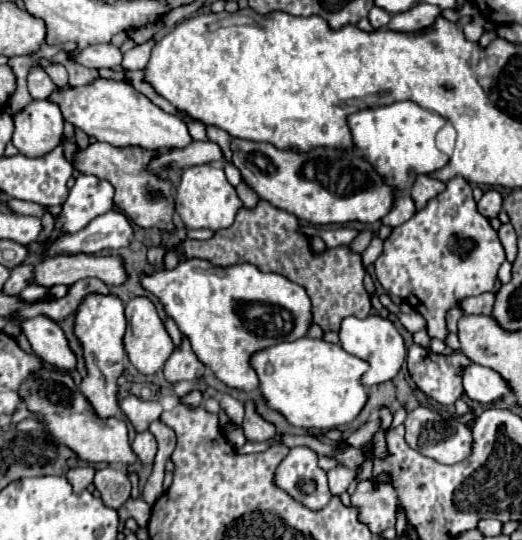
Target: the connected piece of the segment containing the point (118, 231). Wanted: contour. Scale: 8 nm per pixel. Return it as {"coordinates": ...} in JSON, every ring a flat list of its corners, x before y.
{"coordinates":[[111,210,107,214,97,216,81,232,49,240,43,250,43,260,57,254,77,254,77,252,95,254,101,250,117,250,129,244,131,234,133,228,129,218,119,210]]}

